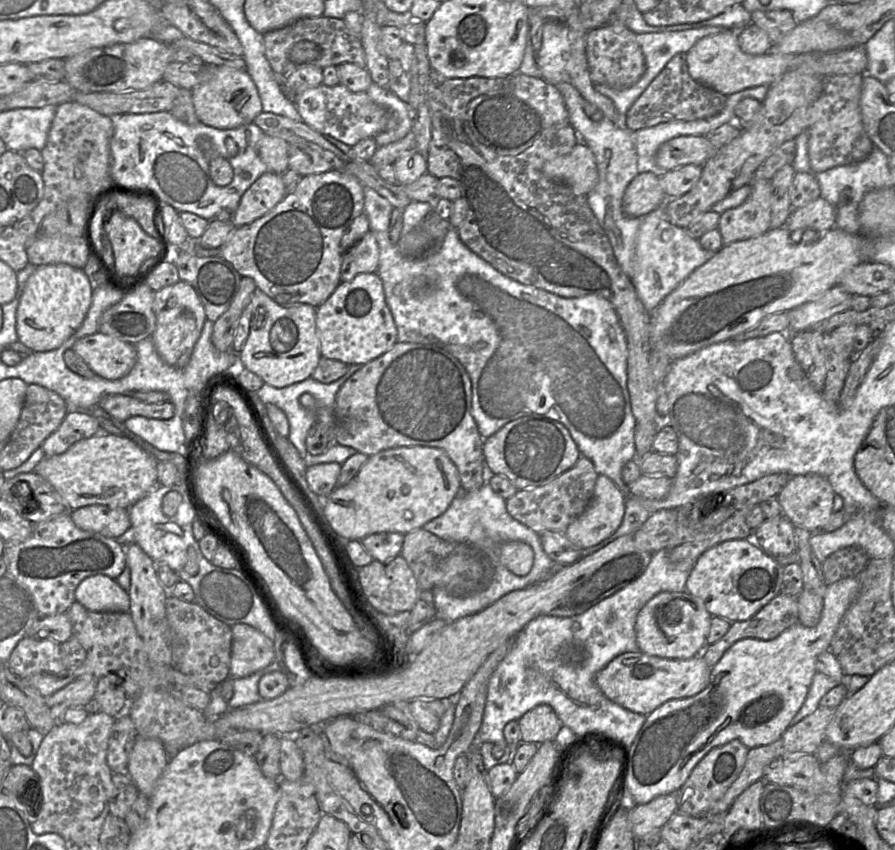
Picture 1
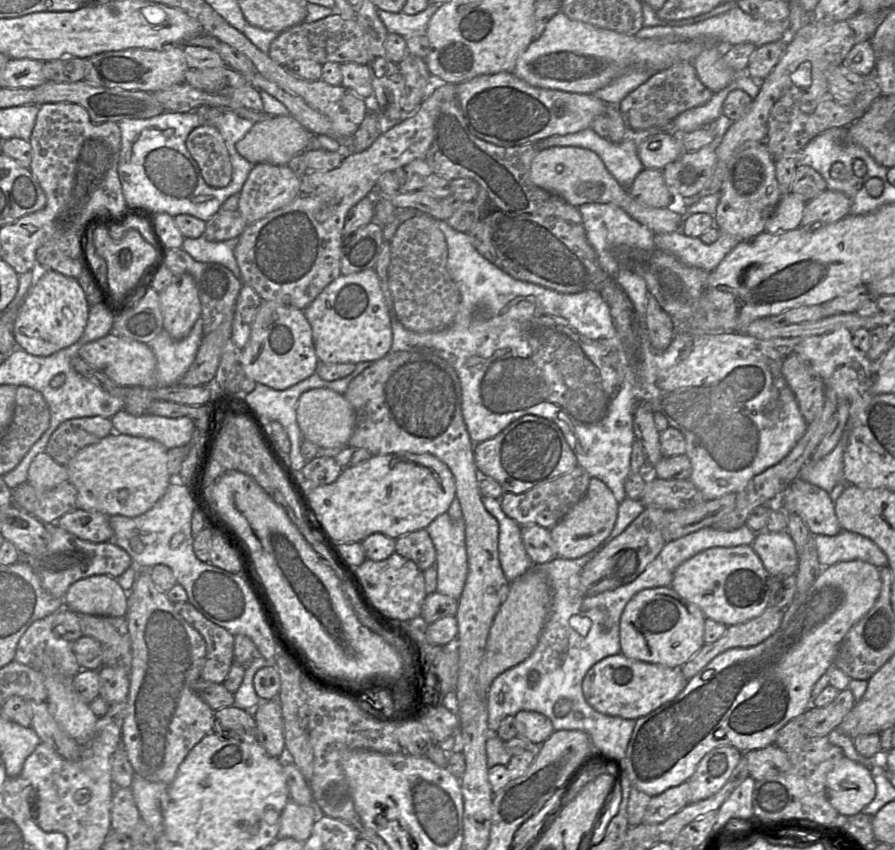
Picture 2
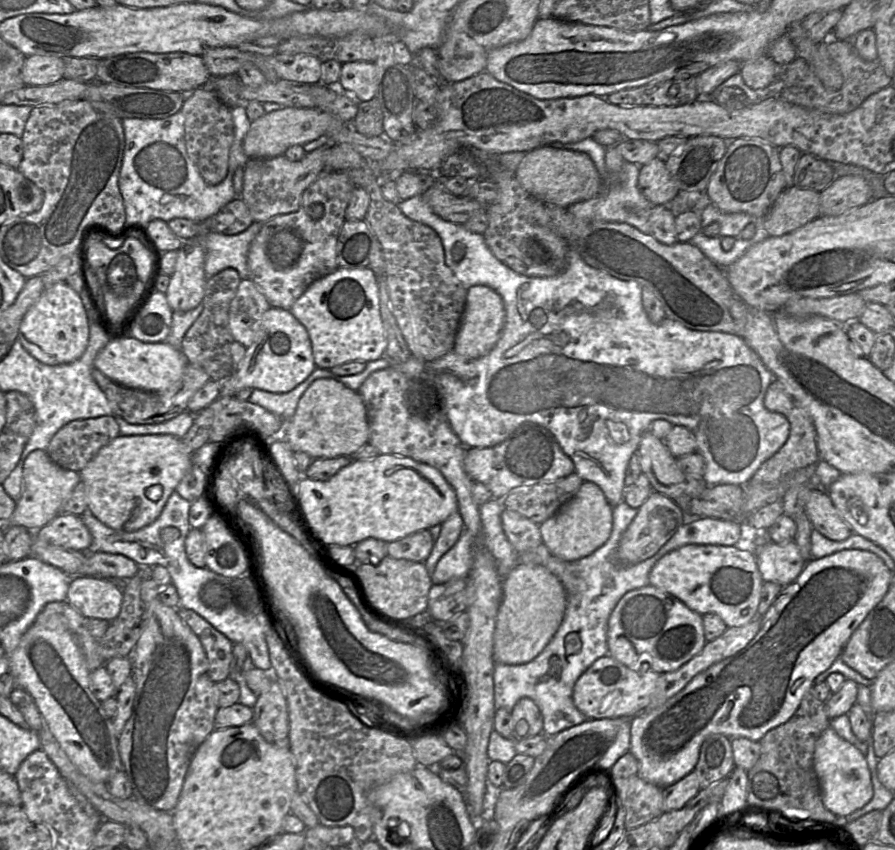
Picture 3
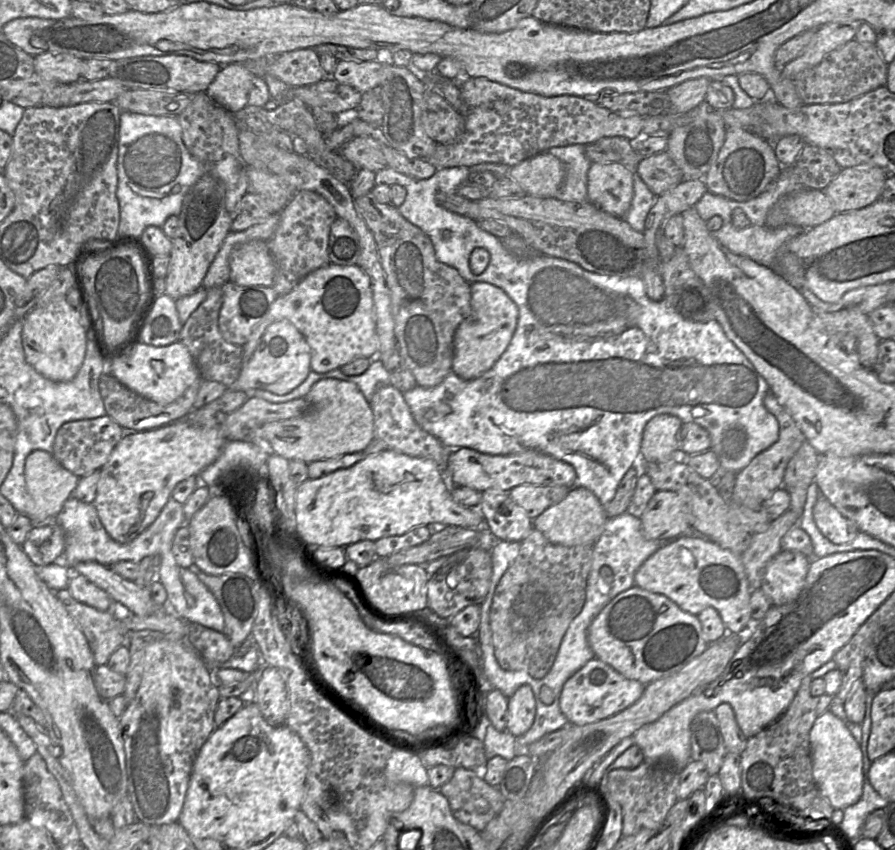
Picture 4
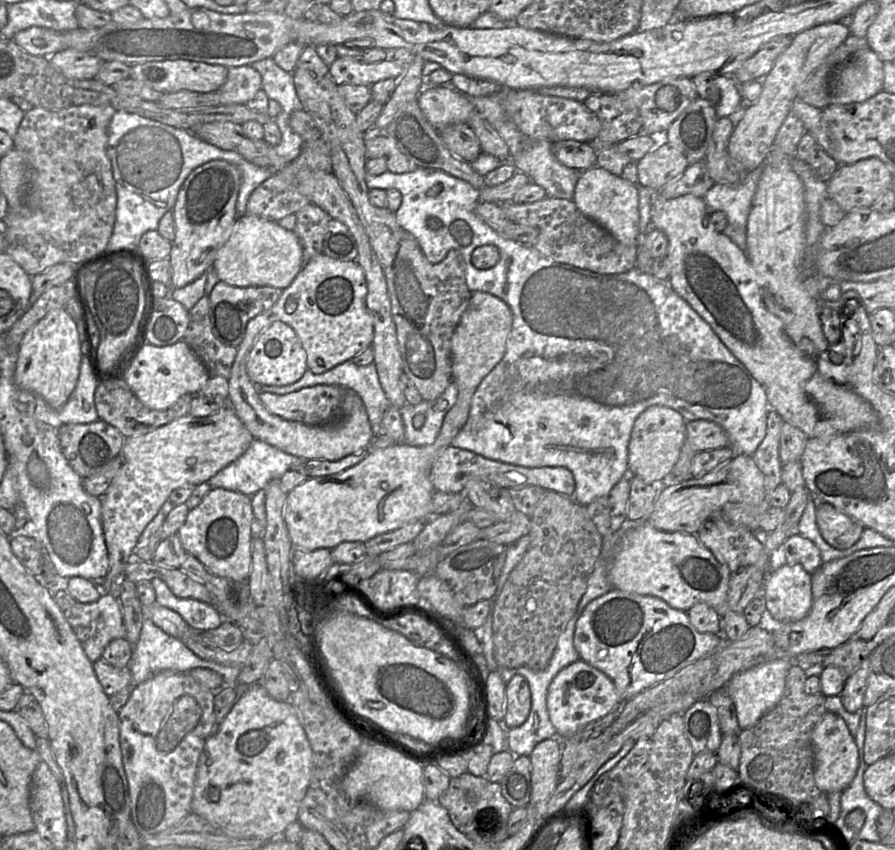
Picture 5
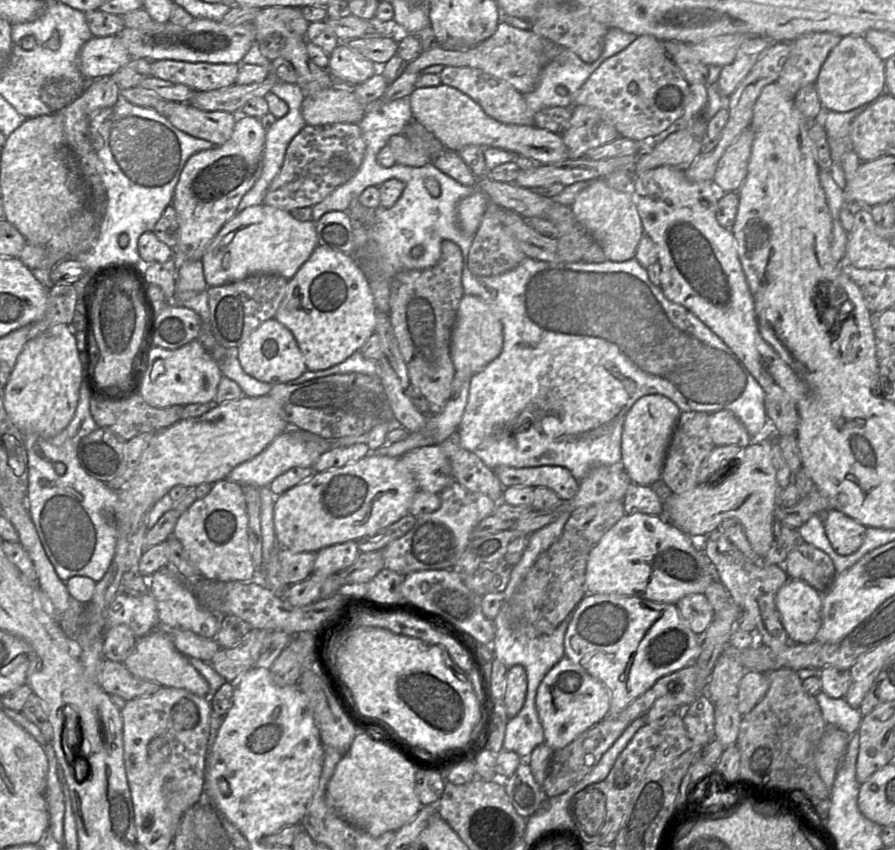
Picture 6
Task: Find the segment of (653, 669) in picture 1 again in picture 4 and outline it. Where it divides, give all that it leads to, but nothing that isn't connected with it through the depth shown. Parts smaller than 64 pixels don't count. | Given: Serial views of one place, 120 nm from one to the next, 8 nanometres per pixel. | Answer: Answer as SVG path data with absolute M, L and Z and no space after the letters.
M593 658L564 683L559 706L570 724L583 726L614 716L630 707L642 696L645 687L637 680L624 677L605 662Z

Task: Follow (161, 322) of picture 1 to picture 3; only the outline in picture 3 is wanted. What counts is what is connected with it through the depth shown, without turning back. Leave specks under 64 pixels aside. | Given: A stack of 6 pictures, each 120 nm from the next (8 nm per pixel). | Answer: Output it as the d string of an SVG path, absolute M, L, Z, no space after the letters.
M199 234L183 240L165 292L172 311L189 311L203 301L206 283L204 264L205 249L200 244Z

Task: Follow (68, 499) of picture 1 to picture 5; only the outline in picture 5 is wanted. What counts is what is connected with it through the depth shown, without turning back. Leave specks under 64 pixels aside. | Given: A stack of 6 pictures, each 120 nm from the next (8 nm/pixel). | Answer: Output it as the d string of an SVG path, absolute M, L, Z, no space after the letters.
M227 405L207 417L186 415L146 434L126 438L121 450L123 465L116 473L101 499L101 522L109 556L109 570L101 582L102 592L112 583L119 583L125 568L133 560L136 544L146 526L157 515L172 491L184 486L198 486L208 482L219 471L237 460L254 440L233 408Z

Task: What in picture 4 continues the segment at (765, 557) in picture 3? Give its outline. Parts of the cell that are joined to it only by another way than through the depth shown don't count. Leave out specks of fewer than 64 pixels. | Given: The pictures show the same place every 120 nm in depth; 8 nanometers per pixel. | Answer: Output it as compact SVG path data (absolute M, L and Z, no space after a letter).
M781 550L766 567L761 590L772 606L795 600L804 587L810 558L800 552Z

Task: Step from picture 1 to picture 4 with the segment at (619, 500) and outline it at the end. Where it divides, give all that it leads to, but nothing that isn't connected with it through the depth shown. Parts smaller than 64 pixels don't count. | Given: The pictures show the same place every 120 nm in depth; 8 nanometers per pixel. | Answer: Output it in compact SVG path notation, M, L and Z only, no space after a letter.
M576 485L558 504L549 507L533 520L533 527L551 543L562 546L594 545L608 520L605 507L590 490Z

